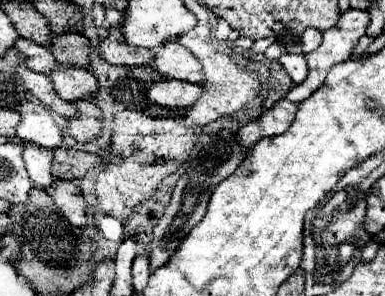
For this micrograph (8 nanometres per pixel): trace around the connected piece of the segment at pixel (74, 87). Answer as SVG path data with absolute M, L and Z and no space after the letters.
M59 65L57 71L51 73L51 81L59 97L63 97L69 103L93 99L99 91L99 85L93 73L87 69L79 69L79 67Z

